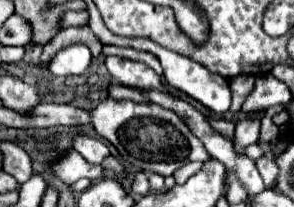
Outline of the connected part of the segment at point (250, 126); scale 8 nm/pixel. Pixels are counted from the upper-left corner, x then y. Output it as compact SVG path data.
M238 121L236 123L236 137L234 137L234 149L244 155L244 149L252 143L258 141L258 133L260 133L260 121Z

